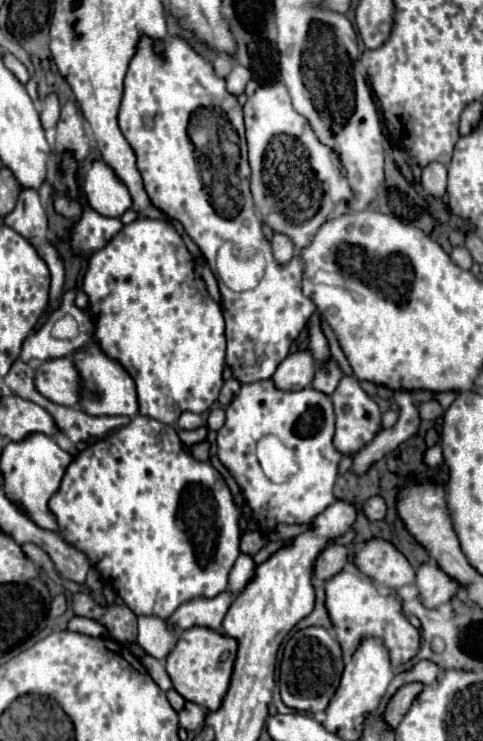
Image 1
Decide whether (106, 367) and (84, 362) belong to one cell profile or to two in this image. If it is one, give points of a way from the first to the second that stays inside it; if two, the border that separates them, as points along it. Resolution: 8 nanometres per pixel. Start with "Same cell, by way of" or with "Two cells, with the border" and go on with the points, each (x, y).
Same cell, by way of (95, 365)

